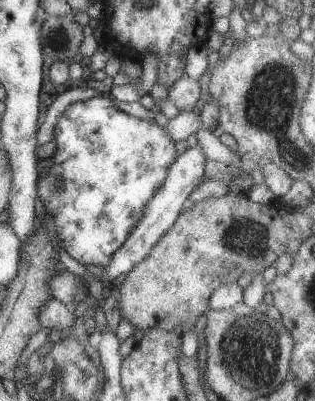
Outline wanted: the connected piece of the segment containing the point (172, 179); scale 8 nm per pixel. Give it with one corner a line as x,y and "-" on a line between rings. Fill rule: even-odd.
199,145
187,147
175,162
167,169
165,179
161,181
161,187
155,191
155,195
150,198
142,210
142,216
135,224
129,237
118,247
111,256
109,263
103,268
104,274
98,277
99,281
105,286
121,273
127,273
134,265
149,255
151,249
159,241
159,237
164,235
175,222
179,213
183,210
183,201
188,199
189,193
194,191
204,179
205,157
201,153

